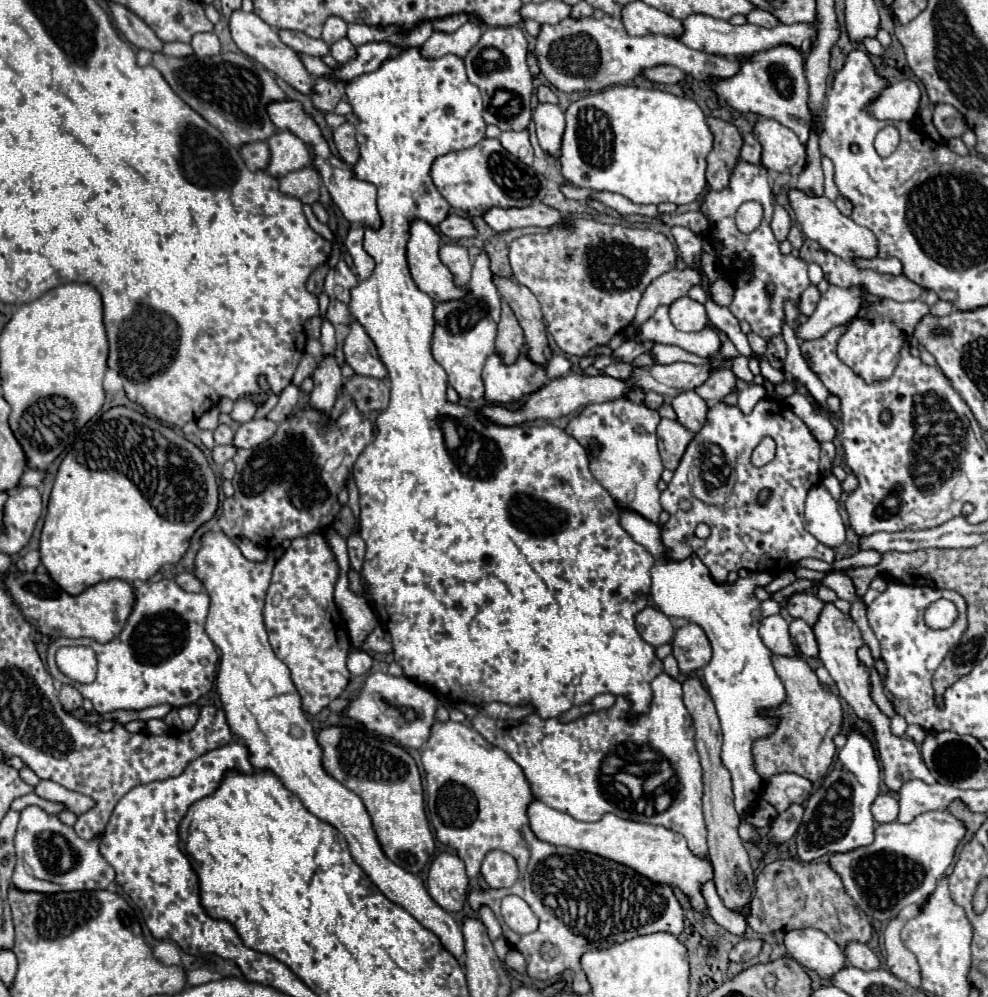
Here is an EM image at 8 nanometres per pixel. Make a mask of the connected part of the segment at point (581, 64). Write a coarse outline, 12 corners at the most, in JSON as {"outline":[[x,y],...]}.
{"outline":[[608,14],[542,24],[534,50],[560,92],[628,84],[660,64],[730,78],[736,58]]}

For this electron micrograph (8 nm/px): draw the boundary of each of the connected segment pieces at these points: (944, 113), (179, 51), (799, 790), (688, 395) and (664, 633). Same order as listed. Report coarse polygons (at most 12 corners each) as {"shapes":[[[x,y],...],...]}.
{"shapes":[[[950,104],[934,106],[934,126],[944,138],[968,130],[964,116]],[[166,42],[162,52],[182,58],[192,54],[184,42]],[[798,774],[764,782],[766,800],[784,812],[810,796],[812,782]],[[694,390],[670,404],[678,422],[696,434],[704,426],[708,404]],[[652,606],[636,614],[636,630],[656,648],[668,644],[674,628]]]}

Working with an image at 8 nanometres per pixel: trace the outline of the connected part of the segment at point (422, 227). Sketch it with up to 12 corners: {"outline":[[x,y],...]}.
{"outline":[[424,220],[410,222],[408,268],[434,302],[456,300],[454,284],[438,256],[440,234]]}

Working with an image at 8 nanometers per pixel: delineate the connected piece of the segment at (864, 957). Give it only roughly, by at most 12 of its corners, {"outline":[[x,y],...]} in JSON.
{"outline":[[862,942],[846,944],[846,964],[860,970],[880,968],[880,960]]}

